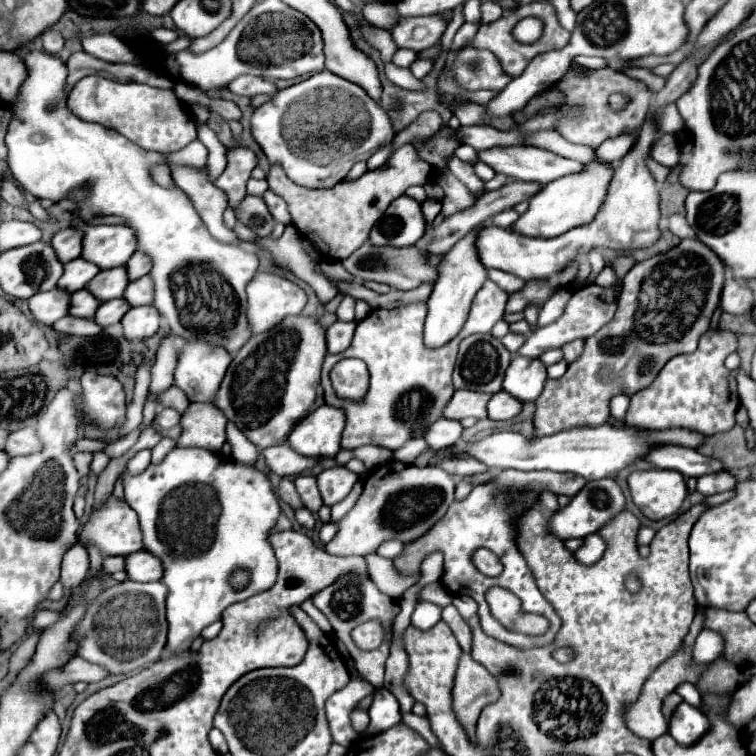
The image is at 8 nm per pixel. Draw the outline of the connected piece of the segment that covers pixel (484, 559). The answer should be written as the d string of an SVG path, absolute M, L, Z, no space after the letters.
M485 547L477 549L473 553L471 561L475 563L477 571L481 571L483 575L489 575L489 577L495 577L495 575L499 575L503 571L503 565L501 565L499 557L491 549L485 549Z

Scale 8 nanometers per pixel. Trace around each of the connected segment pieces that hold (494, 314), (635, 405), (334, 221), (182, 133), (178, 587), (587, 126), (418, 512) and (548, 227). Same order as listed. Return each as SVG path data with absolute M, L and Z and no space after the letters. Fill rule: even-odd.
M485 281L473 299L473 307L467 323L459 331L459 335L439 349L427 349L423 345L423 321L425 321L425 305L407 305L407 309L397 311L381 311L375 309L367 319L357 323L355 337L343 353L327 355L321 373L321 385L325 389L325 403L345 409L347 425L341 439L341 449L357 449L363 445L377 445L389 451L401 449L409 439L423 437L425 431L443 417L443 409L447 407L453 395L451 373L455 367L457 347L463 337L471 333L487 333L491 327L503 317L507 293L501 291L493 281ZM343 357L357 357L367 363L369 369L369 389L361 401L341 399L335 395L329 371Z
M709 329L693 353L681 353L671 357L659 371L655 381L637 391L631 397L625 423L639 429L669 429L681 427L703 435L715 435L729 431L735 425L735 413L739 409L737 395L737 371L729 371L723 361L729 353L737 351L737 335L731 331Z
M399 147L387 165L363 173L355 181L341 181L331 189L299 187L285 175L281 165L271 165L267 183L273 193L287 201L293 227L303 235L303 239L313 243L319 255L343 261L369 239L371 227L385 213L389 203L403 195L407 187L423 185L431 171L433 167L427 165L413 147Z
M99 75L83 77L69 93L69 109L85 119L117 129L135 145L147 151L171 153L197 139L195 125L185 117L185 107L173 89L157 89L143 83L117 83Z
M175 447L165 455L161 463L151 463L141 475L123 477L125 501L139 515L143 543L149 553L155 553L163 565L163 583L169 589L167 595L167 621L169 635L165 645L165 655L179 655L191 649L191 643L201 635L201 631L213 621L221 619L223 609L235 601L243 601L275 583L275 553L269 543L269 533L279 519L279 501L273 491L273 483L267 473L253 465L237 463L219 453L199 449L199 447ZM237 569L249 571L249 585L235 591L229 583Z
M605 67L601 71L588 71L586 73L579 73L579 71L569 68L567 73L563 75L563 79L553 85L553 89L563 93L563 99L565 99L563 107L567 105L567 107L581 109L581 113L577 117L561 117L555 131L559 131L567 141L587 145L591 149L597 149L605 139L613 139L617 135L637 131L647 115L647 109L651 107L651 101L653 101L653 91L643 81L631 79L625 73L617 73L609 67ZM611 93L625 93L631 99L629 105L619 113L611 111L607 105L607 97Z
M395 463L377 467L371 477L365 479L363 493L357 505L337 523L339 533L331 543L325 545L327 553L347 557L347 555L369 555L375 547L387 539L399 539L403 543L415 541L443 517L447 507L455 501L455 479L441 467L427 465L415 467L401 463L401 471L395 471Z
M587 163L583 165L583 171L547 183L535 197L529 199L527 213L523 213L511 229L525 233L527 237L559 237L569 229L591 223L599 207L603 205L611 177L613 167L609 167L607 163Z

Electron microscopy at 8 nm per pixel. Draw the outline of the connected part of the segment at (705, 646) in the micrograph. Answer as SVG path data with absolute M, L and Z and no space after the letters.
M703 629L695 641L693 661L697 664L712 662L722 654L723 637L713 629Z

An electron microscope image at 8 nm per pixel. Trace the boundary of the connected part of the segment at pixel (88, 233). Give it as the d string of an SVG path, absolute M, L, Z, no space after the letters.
M73 221L69 225L83 229L83 259L101 269L125 265L137 251L135 231L127 225L85 225L83 221Z

